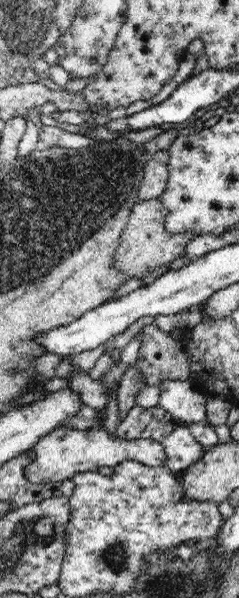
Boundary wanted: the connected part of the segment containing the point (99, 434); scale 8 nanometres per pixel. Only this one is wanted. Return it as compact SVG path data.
M60 427L45 435L32 446L35 458L25 469L26 478L32 483L70 481L77 473L100 473L101 467L113 468L123 461L136 461L148 467L165 465L165 447L153 439L124 439L106 432L103 427L74 429Z

